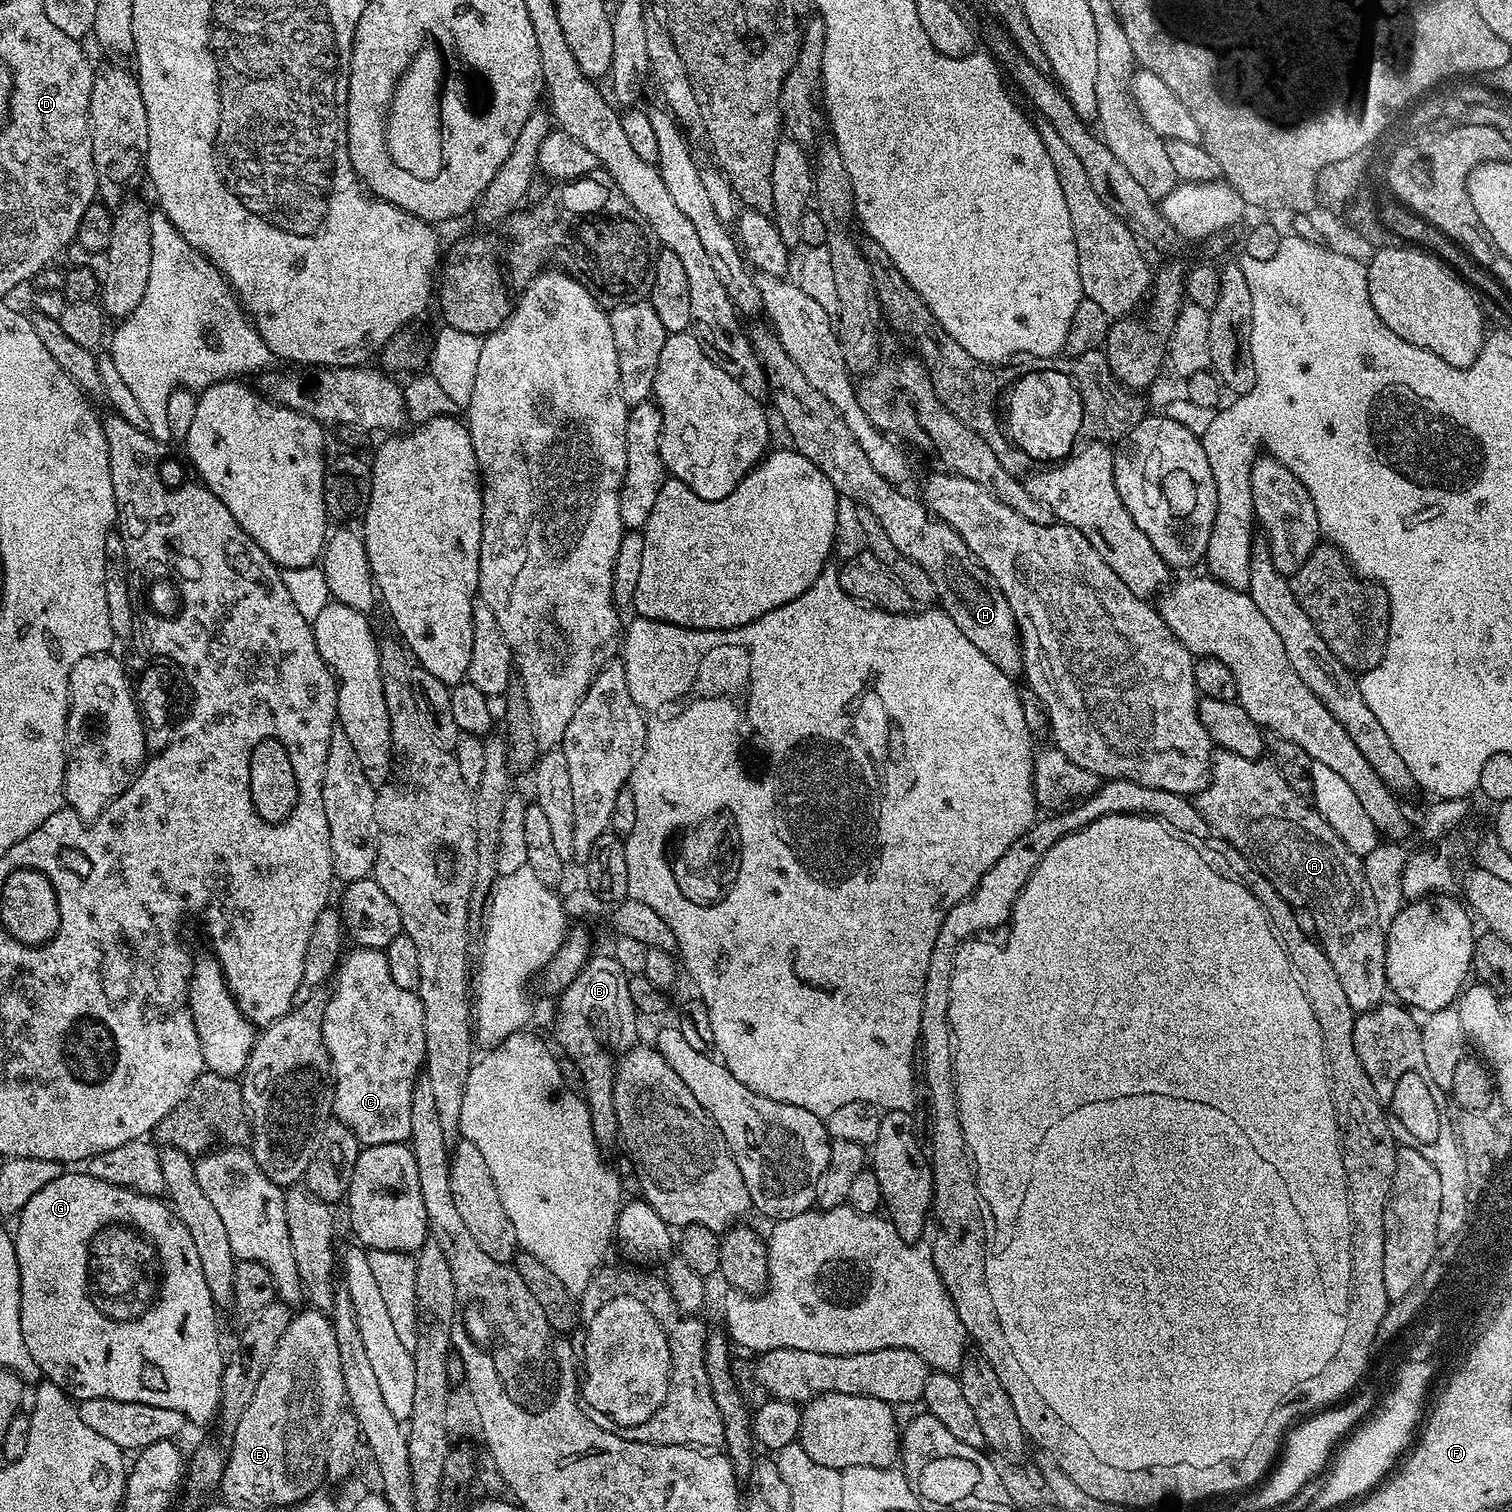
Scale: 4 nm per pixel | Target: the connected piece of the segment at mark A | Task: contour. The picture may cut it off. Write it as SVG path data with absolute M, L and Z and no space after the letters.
M1217 751L1212 758L1212 778L1195 797L1194 803L1209 829L1213 833L1216 831L1228 848L1242 853L1268 879L1270 886L1274 886L1274 890L1286 898L1288 904L1314 914L1318 943L1334 965L1352 1011L1357 1014L1369 1012L1385 1003L1389 995L1386 928L1379 922L1377 907L1374 906L1366 874L1361 868L1361 857L1353 854L1350 846L1346 846L1346 842L1334 834L1330 822L1326 822L1326 818L1322 818L1322 814L1303 795L1290 787L1271 759L1251 760L1233 752Z

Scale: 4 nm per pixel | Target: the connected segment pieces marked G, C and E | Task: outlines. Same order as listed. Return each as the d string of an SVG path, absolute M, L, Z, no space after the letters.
M64 1170L58 1178L54 1178L54 1182L50 1182L50 1186L42 1186L42 1190L38 1190L38 1194L26 1202L16 1222L14 1239L20 1271L22 1338L26 1338L26 1350L30 1350L34 1362L38 1362L41 1373L64 1389L76 1402L90 1398L142 1402L150 1406L162 1406L166 1410L178 1410L189 1425L208 1424L211 1420L213 1423L220 1410L222 1370L226 1359L226 1352L220 1349L220 1332L216 1329L218 1309L212 1300L210 1286L206 1286L206 1278L202 1278L202 1262L198 1258L194 1241L190 1239L190 1230L182 1226L171 1207L163 1199L143 1196L140 1192L99 1180L89 1176L87 1171Z
M359 946L353 949L340 960L334 972L332 997L327 997L322 1018L322 1038L334 1073L332 1110L335 1119L341 1120L360 1139L361 1145L402 1144L410 1137L410 1098L426 1054L422 1002L416 992L402 990L390 978L390 966L381 949Z
M311 1306L305 1309L305 1312L297 1311L290 1326L286 1326L286 1334L282 1334L278 1350L274 1350L274 1358L270 1358L270 1366L266 1366L266 1374L262 1374L262 1382L258 1382L258 1390L254 1390L254 1398L246 1406L246 1414L242 1414L242 1422L230 1434L232 1449L227 1449L218 1489L227 1503L242 1504L249 1509L296 1506L307 1501L320 1483L325 1483L326 1438L345 1407L346 1397L332 1321Z

